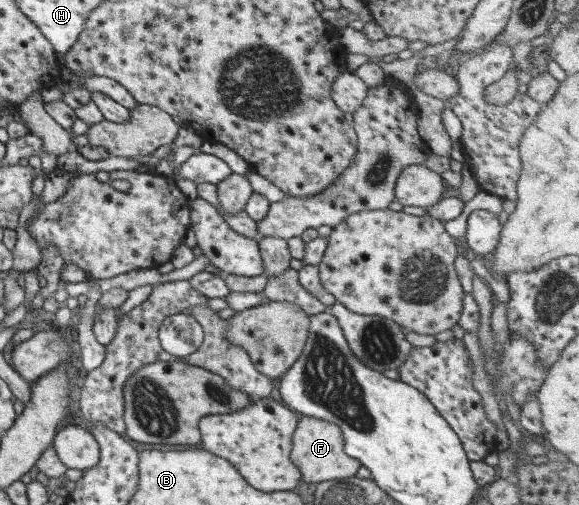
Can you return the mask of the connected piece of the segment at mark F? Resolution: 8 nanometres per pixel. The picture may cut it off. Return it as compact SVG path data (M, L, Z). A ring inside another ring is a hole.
M304 416L298 419L298 426L294 430L294 452L290 452L290 462L300 470L304 482L324 482L336 479L346 479L355 476L358 467L358 460L346 456L344 452L344 440L338 426Z

